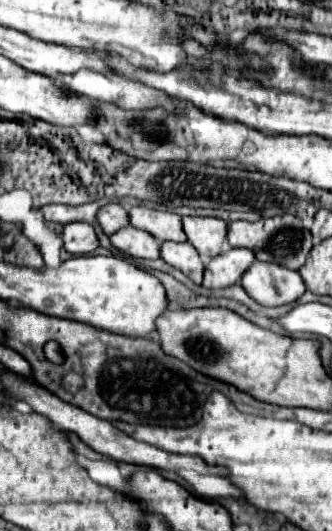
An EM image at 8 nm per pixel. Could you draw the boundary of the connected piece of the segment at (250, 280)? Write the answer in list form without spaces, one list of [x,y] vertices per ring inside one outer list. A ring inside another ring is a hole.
[[[254,261],[240,283],[244,291],[264,307],[292,305],[306,291],[298,271],[262,261]]]

